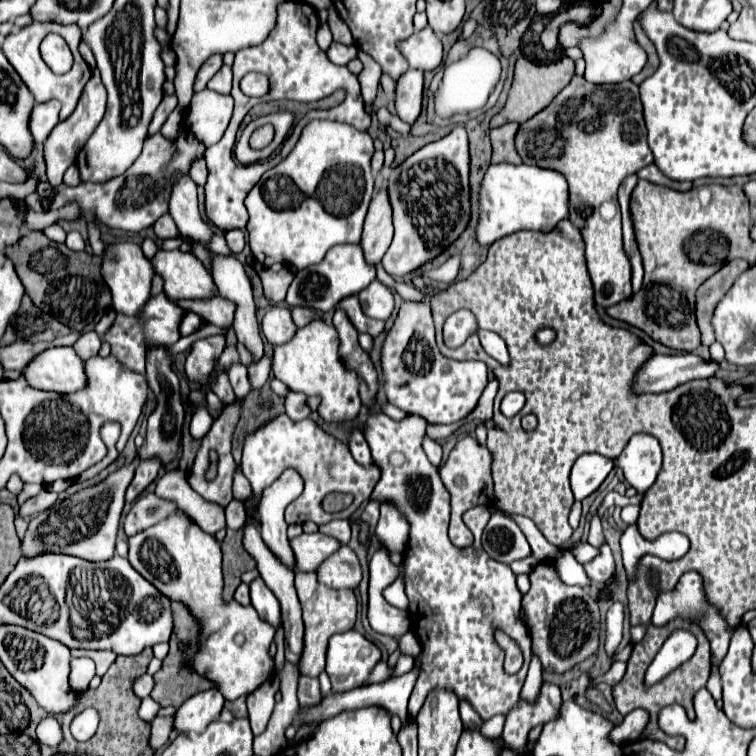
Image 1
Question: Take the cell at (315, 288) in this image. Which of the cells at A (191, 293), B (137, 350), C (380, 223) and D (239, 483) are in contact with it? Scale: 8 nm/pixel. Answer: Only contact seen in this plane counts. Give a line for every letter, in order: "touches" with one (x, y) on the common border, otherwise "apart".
A: apart
B: apart
C: touches (365, 256)
D: apart

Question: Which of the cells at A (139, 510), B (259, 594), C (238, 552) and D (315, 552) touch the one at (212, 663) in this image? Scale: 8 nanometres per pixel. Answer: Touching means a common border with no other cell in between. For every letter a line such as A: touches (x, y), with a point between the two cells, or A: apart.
A: touches (152, 525)
B: touches (262, 619)
C: touches (222, 576)
D: apart

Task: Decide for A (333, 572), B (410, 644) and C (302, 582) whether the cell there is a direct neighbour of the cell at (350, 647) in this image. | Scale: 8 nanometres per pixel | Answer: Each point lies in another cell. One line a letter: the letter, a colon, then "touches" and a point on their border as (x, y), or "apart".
A: apart
B: apart
C: touches (328, 644)

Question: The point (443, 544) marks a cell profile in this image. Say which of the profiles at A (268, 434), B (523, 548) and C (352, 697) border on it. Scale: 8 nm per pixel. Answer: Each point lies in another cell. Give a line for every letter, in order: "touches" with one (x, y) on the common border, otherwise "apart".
A: touches (376, 482)
B: touches (482, 546)
C: touches (414, 686)

